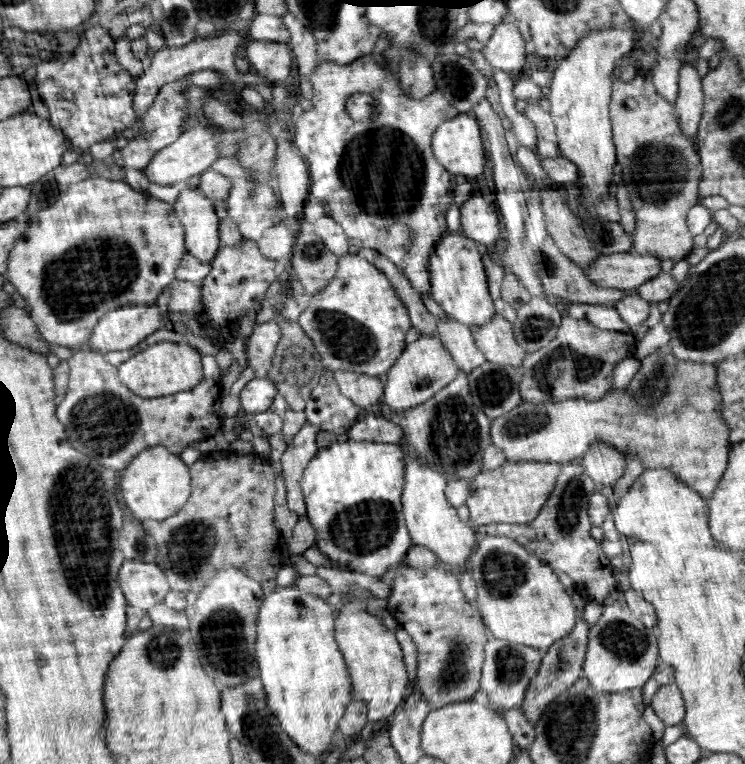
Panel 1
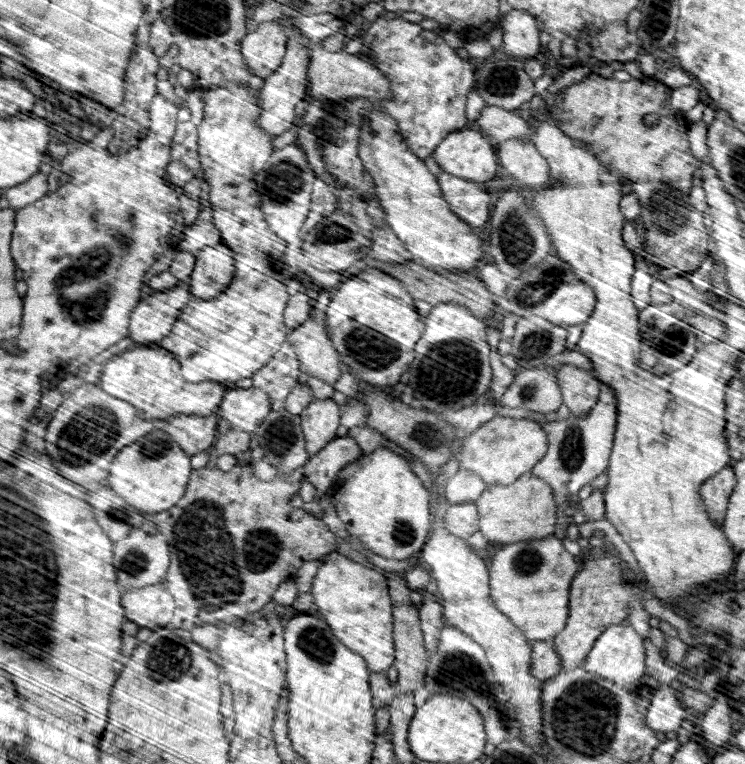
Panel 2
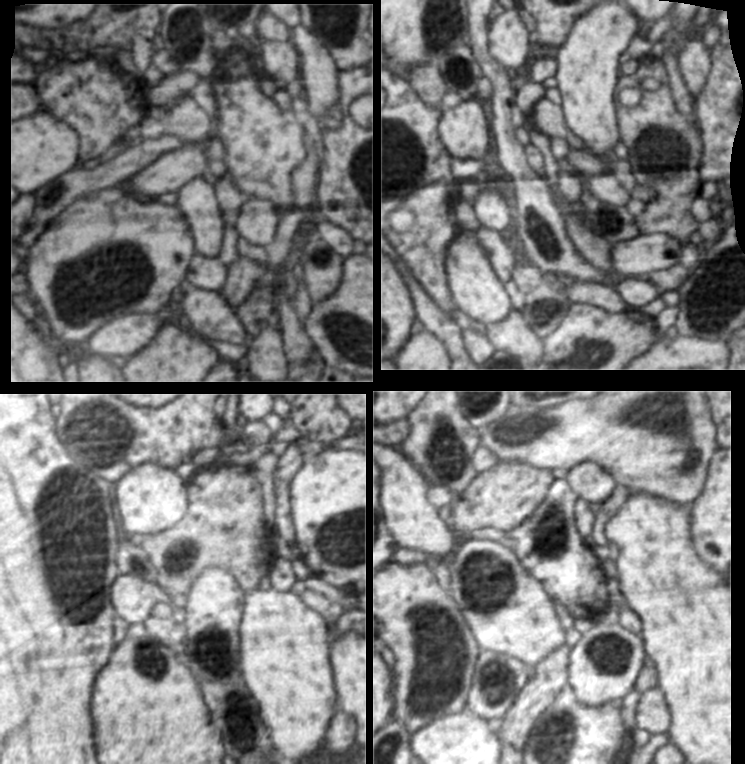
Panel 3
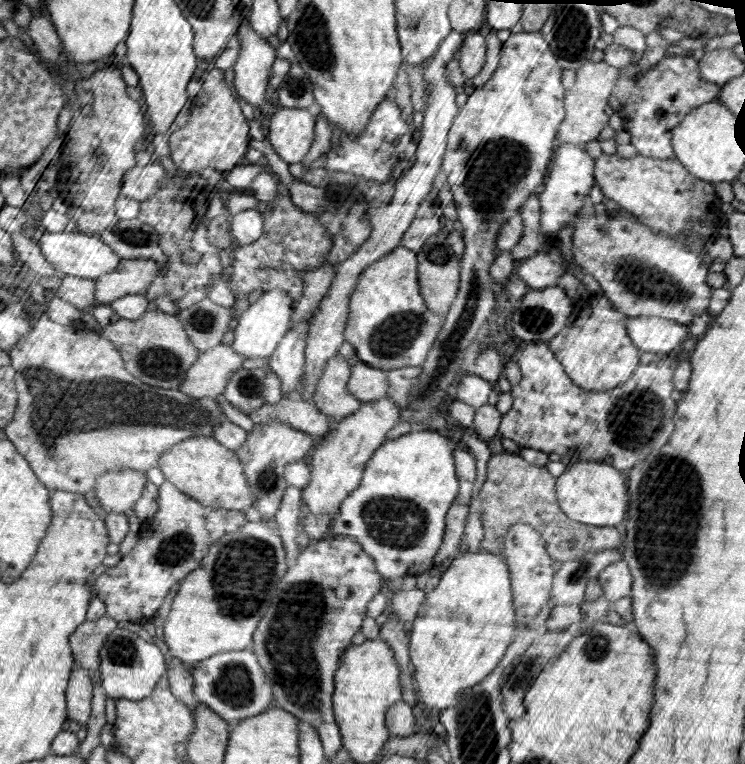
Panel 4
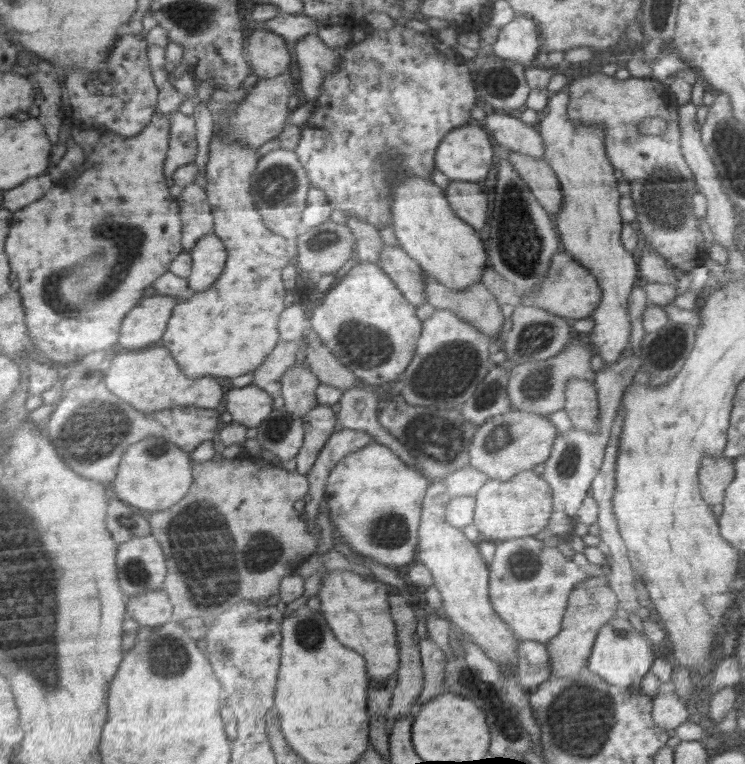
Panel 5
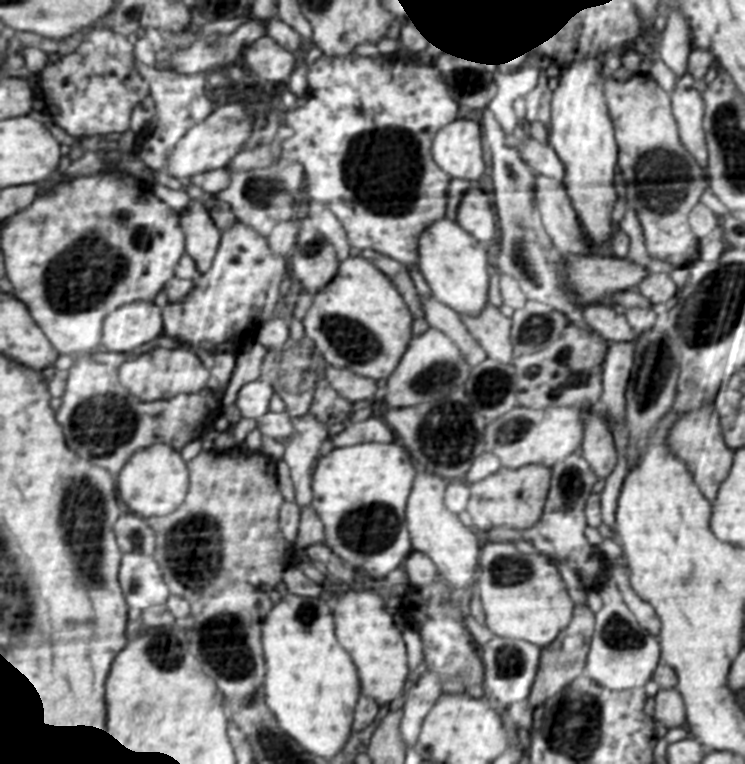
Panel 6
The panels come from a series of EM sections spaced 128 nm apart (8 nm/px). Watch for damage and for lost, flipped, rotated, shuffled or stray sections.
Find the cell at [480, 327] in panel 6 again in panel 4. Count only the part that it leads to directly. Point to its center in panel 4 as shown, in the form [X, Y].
[206, 377]

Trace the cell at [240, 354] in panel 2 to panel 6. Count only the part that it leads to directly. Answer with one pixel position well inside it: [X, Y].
[229, 305]

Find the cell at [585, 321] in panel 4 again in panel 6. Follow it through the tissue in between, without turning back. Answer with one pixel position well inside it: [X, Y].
[162, 374]

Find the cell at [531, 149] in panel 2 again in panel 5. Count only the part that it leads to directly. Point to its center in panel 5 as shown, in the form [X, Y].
[544, 183]

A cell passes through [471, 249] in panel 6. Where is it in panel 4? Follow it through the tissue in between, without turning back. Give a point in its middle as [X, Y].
[258, 330]

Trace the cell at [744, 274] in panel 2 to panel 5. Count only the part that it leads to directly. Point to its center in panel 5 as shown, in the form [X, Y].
[720, 217]

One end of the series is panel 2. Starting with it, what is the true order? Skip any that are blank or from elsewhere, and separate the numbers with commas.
2, 5, 6, 1, 3, 4

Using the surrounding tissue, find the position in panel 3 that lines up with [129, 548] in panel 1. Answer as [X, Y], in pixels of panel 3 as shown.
[122, 560]

